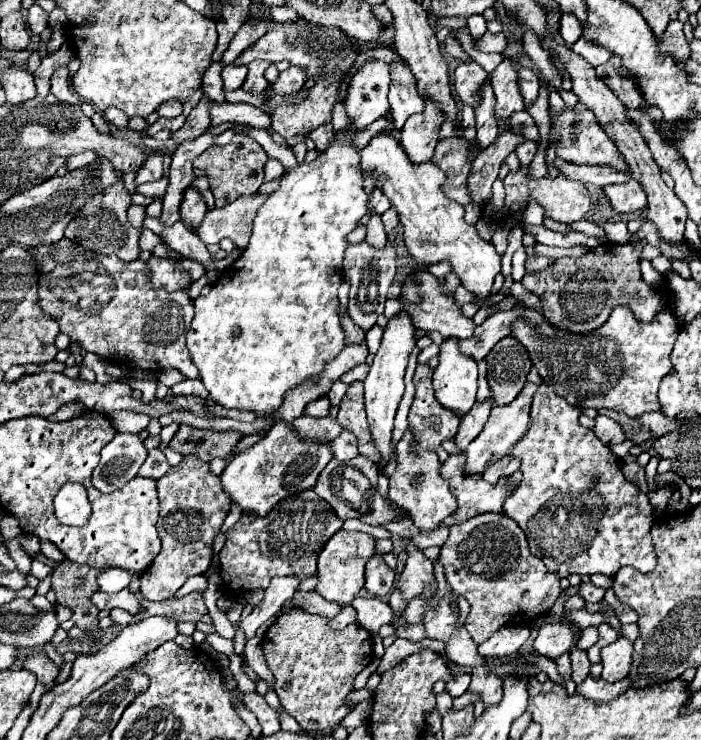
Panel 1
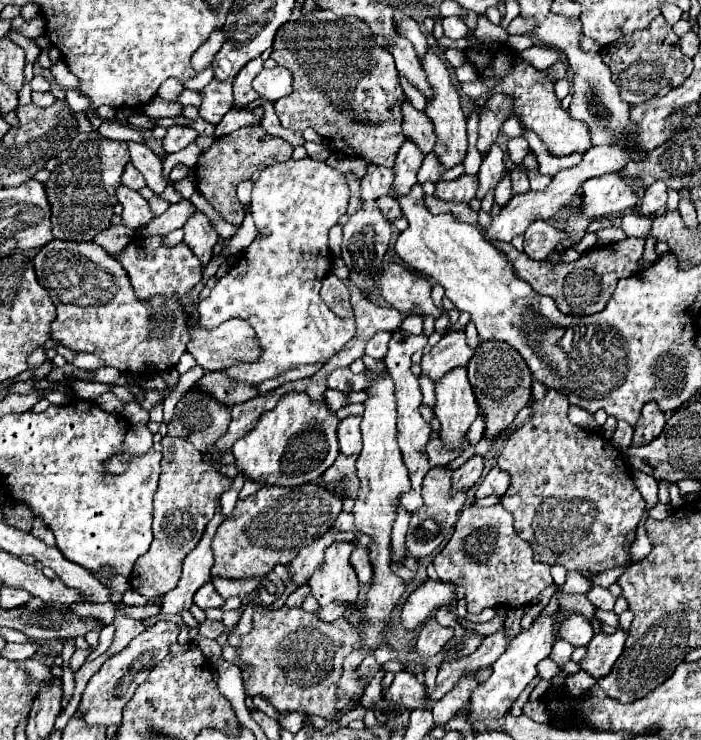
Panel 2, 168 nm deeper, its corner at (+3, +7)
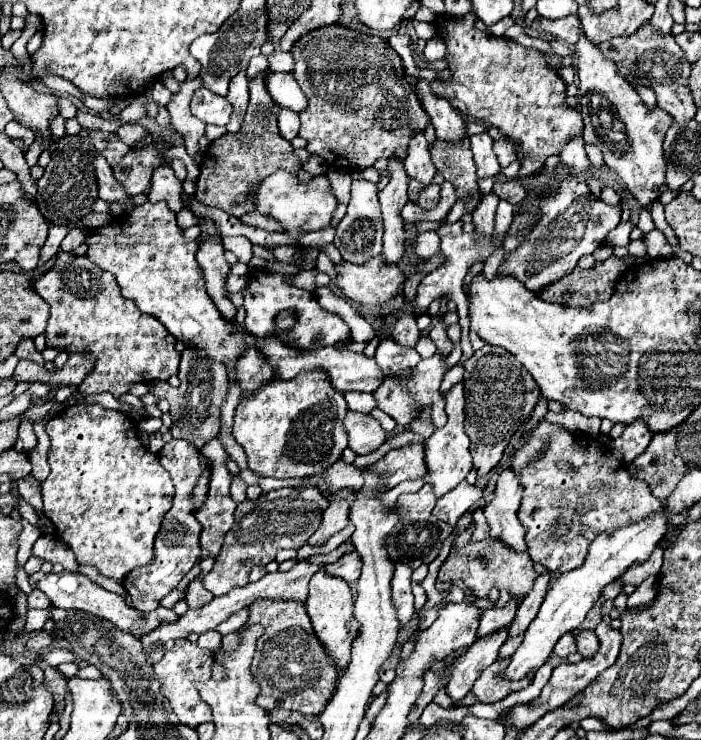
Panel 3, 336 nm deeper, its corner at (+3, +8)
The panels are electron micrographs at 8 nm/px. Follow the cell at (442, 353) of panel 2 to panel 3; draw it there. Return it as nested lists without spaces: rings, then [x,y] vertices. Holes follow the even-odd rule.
[[[436,353],[434,357],[430,359],[424,359],[420,361],[418,367],[412,369],[412,373],[408,377],[386,377],[384,383],[372,393],[376,403],[378,403],[378,409],[388,413],[398,425],[407,427],[410,423],[417,420],[422,411],[428,407],[430,409],[430,421],[432,425],[438,429],[438,427],[444,427],[446,423],[446,413],[444,413],[444,397],[440,397],[440,381],[446,373],[446,365],[444,365],[444,357],[440,353]]]

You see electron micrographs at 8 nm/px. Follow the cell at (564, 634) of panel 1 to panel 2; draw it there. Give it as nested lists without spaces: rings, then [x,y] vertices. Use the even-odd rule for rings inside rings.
[[[570,614],[558,624],[556,636],[570,642],[570,644],[574,644],[574,646],[586,646],[592,640],[594,632],[592,632],[590,622],[584,616]]]

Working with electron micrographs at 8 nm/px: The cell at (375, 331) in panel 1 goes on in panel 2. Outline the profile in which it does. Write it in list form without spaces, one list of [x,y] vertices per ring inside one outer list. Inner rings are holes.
[[[380,330],[380,332],[376,332],[376,336],[372,336],[370,340],[368,340],[368,344],[366,344],[366,354],[368,356],[372,356],[372,358],[376,358],[376,360],[380,360],[380,358],[384,358],[386,356],[386,346],[388,346],[388,340],[390,340],[390,332],[386,332],[386,330]]]

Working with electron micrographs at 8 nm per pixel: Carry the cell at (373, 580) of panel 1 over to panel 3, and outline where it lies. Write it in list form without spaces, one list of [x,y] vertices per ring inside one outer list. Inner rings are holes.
[[[348,553],[348,555],[340,557],[336,563],[326,565],[326,573],[328,575],[340,577],[346,583],[354,583],[360,577],[360,569],[362,569],[362,563],[360,563],[360,555],[358,553]]]

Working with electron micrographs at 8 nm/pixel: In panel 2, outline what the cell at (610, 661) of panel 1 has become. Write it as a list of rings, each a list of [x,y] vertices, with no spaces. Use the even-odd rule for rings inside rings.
[[[616,630],[614,634],[596,634],[588,644],[586,660],[580,662],[582,670],[592,674],[594,678],[608,676],[614,662],[624,650],[624,642],[626,642],[624,630]]]

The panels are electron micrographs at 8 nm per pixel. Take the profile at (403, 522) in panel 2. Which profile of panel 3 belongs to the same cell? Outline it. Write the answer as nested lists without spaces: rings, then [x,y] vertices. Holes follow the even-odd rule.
[[[396,563],[396,571],[392,577],[392,605],[398,611],[400,627],[406,627],[414,615],[414,603],[412,603],[414,597],[410,589],[410,577],[412,577],[412,569],[404,563]]]

